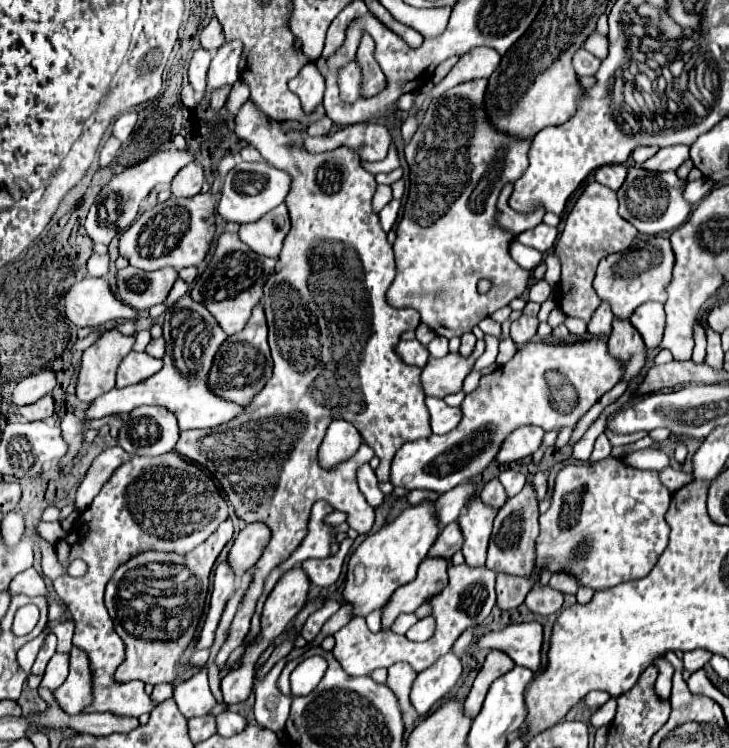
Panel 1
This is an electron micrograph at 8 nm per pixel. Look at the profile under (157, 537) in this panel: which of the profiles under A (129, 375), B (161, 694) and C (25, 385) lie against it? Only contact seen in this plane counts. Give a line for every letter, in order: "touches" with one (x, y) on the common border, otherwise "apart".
A: apart
B: touches (152, 699)
C: apart

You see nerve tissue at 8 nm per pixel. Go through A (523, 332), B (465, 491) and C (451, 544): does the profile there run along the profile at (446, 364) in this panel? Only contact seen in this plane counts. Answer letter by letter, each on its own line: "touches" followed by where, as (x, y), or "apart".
A: apart
B: apart
C: apart

